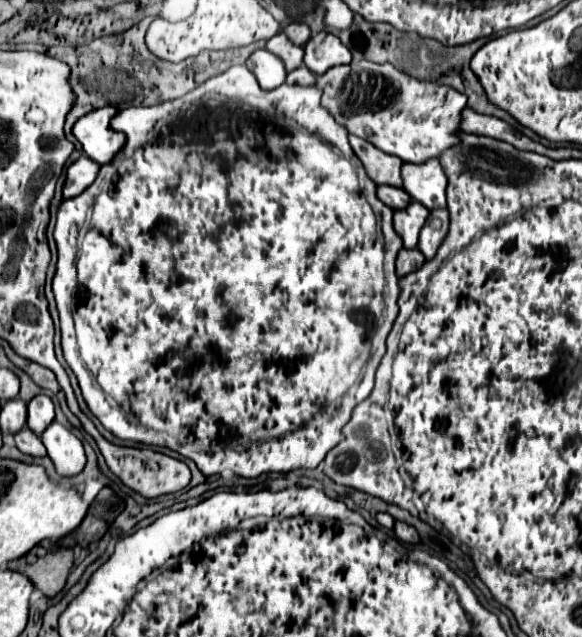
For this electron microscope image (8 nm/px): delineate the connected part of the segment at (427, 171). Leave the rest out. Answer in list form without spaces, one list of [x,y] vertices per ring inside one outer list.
[[[430,159],[426,163],[404,163],[402,165],[404,191],[424,207],[442,209],[446,207],[446,173],[438,159]]]

